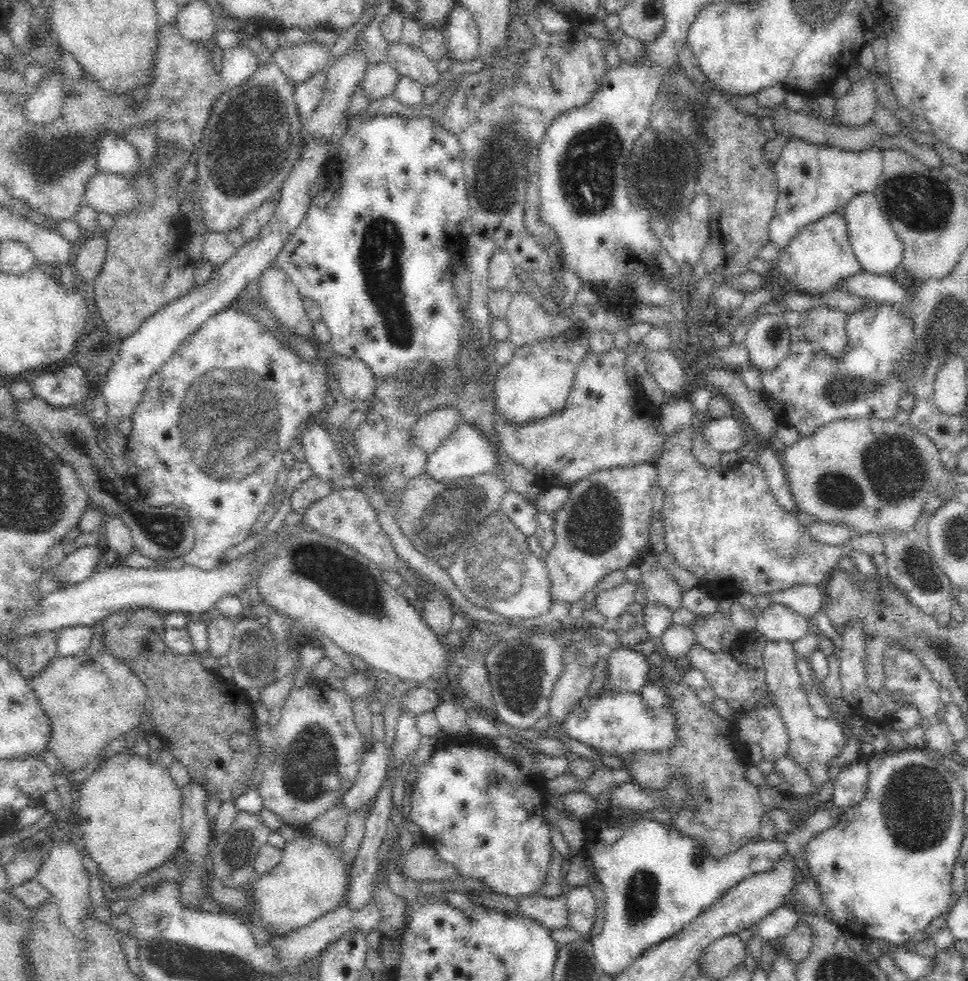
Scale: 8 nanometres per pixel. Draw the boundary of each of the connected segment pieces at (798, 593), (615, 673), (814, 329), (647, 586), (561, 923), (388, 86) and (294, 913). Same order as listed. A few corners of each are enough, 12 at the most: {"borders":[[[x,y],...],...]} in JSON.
{"borders":[[[800,584],[770,592],[782,604],[814,620],[824,606],[822,586]],[[616,648],[608,654],[608,680],[614,686],[640,692],[652,670],[650,656]],[[812,308],[800,314],[808,342],[832,358],[846,352],[846,312]],[[648,554],[640,564],[650,604],[680,610],[684,592]],[[566,894],[516,896],[518,912],[548,930],[570,928]],[[390,62],[366,68],[364,90],[374,102],[394,94],[402,74]],[[302,836],[246,886],[272,934],[344,904],[342,850]]]}

